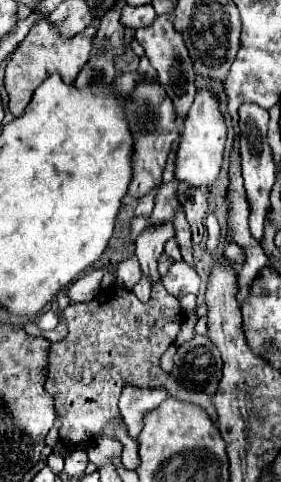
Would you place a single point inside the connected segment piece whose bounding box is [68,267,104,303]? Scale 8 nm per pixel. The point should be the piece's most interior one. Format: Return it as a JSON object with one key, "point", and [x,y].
{"point":[81,290]}

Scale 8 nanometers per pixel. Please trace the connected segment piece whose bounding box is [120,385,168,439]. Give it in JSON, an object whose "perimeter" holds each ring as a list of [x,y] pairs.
{"perimeter":[[[124,387],[120,395],[120,415],[122,421],[128,425],[130,437],[138,437],[142,431],[142,419],[148,411],[152,411],[156,405],[160,405],[168,397],[166,391],[160,389],[140,389],[140,387]]]}

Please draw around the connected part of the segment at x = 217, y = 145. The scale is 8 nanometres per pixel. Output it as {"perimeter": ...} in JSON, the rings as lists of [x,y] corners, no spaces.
{"perimeter":[[[202,89],[202,91],[198,91],[194,105],[190,107],[190,113],[184,121],[184,137],[180,137],[180,145],[178,145],[176,161],[174,161],[176,181],[180,181],[188,187],[198,187],[198,189],[210,187],[216,181],[220,167],[222,167],[224,143],[226,143],[226,123],[220,113],[218,101],[212,95],[212,91]]]}

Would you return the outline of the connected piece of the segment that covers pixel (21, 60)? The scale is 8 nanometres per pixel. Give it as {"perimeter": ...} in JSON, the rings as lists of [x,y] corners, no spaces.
{"perimeter":[[[38,21],[36,25],[32,25],[30,33],[24,37],[24,41],[18,45],[14,55],[6,63],[6,73],[4,73],[4,85],[6,85],[8,97],[10,97],[8,105],[10,105],[10,111],[14,117],[20,117],[24,113],[26,105],[32,99],[34,89],[42,81],[46,81],[52,73],[60,73],[64,83],[68,83],[68,85],[74,83],[78,71],[88,61],[94,33],[96,33],[96,27],[86,27],[82,33],[64,39],[58,35],[58,31],[48,21]]]}

